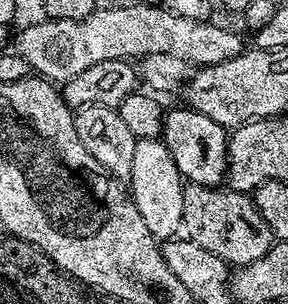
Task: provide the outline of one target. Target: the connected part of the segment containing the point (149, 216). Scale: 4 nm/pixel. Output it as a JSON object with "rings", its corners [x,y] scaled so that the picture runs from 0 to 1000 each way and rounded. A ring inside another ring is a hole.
{"rings":[[[486,461],[472,467],[455,576],[444,586],[444,635],[479,684],[493,727],[549,793],[594,789],[622,757],[632,714],[639,592],[604,536],[601,513],[566,461]]]}

